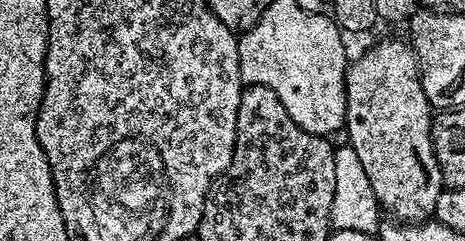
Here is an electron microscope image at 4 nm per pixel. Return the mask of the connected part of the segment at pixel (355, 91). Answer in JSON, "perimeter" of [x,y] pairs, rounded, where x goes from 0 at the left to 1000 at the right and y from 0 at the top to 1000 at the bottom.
{"perimeter":[[[869,158],[862,162],[828,162],[806,183],[787,228],[748,266],[742,311],[740,539],[751,544],[748,606],[763,618],[798,751],[817,871],[865,925],[910,925],[931,909],[935,834],[944,834],[944,801],[953,784],[944,668],[935,651],[927,568],[935,461],[918,419],[918,386],[910,386],[897,228],[886,191]]]}

